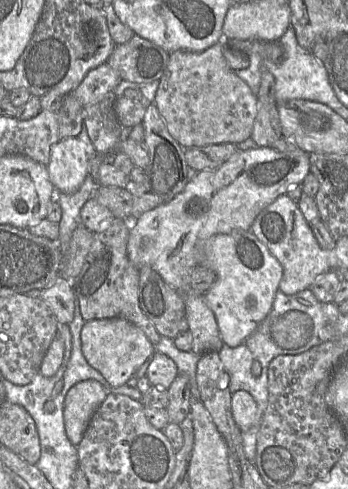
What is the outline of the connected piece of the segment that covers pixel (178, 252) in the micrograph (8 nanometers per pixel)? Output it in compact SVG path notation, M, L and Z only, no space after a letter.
M267 147L239 150L218 168L198 172L171 201L130 223L127 255L131 263L138 269L149 265L184 298L188 330L193 339L190 351L199 355L209 351L219 353L223 346L215 316L204 295L189 290L190 273L200 262L200 244L213 235L251 230L262 210L292 187L301 186L309 173L309 154L300 149L290 153Z

